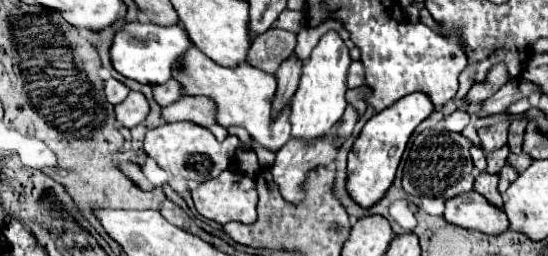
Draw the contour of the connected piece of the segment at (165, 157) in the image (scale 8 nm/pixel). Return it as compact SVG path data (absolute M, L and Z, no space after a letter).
M172 122L172 124L162 124L146 134L144 152L152 160L156 160L156 164L162 170L166 170L174 176L182 176L182 178L194 180L194 182L206 182L206 180L222 174L234 162L240 138L228 134L226 140L228 142L218 142L210 134L210 130L206 130L202 126L194 126L192 122Z

